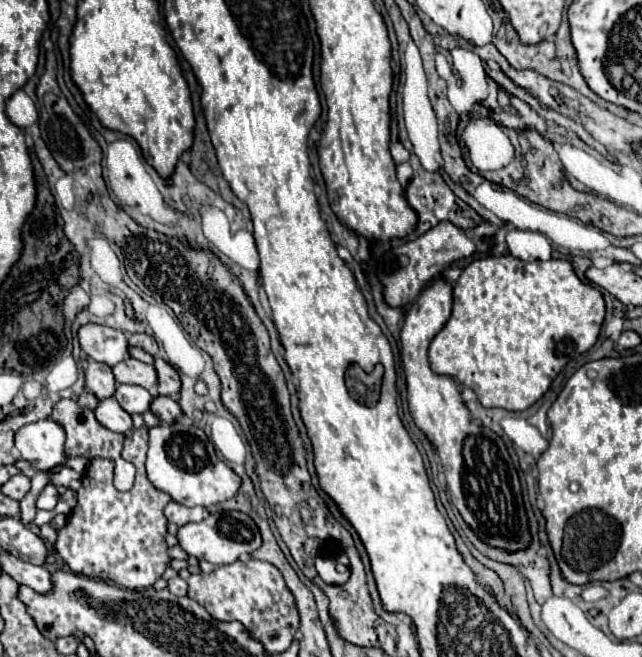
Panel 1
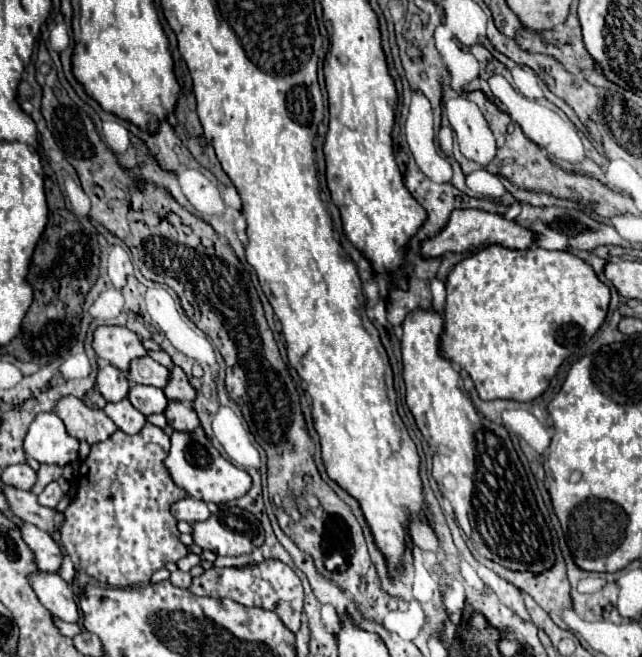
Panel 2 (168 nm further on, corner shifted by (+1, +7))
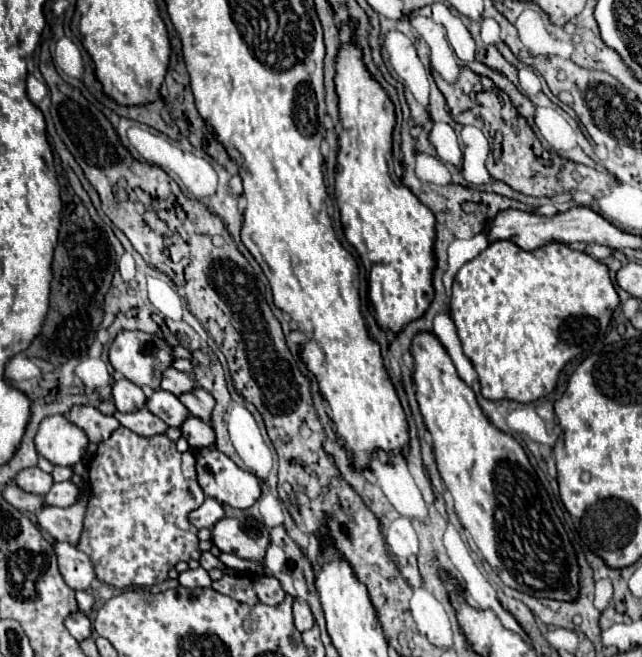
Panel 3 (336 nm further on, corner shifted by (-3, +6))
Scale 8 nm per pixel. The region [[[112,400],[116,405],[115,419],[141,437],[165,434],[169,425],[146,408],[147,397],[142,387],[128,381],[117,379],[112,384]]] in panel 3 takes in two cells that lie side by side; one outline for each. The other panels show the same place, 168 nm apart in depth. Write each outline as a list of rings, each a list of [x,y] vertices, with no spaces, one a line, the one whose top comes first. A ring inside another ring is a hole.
[[[126,378],[117,379],[112,385],[112,400],[116,405],[116,410],[121,413],[136,413],[140,409],[146,408],[148,398],[141,390],[141,386],[135,385]]]
[[[147,408],[140,409],[136,413],[121,413],[116,410],[114,417],[119,421],[120,426],[126,427],[145,438],[165,434],[169,429],[167,423],[150,413]]]

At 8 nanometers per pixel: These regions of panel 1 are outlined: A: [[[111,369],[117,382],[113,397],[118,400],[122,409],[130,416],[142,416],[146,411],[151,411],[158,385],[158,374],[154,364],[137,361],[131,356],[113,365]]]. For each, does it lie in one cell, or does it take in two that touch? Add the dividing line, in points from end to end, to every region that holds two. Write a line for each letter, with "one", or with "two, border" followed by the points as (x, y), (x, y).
A: two, border (117, 384), (126, 383), (143, 386), (153, 395)

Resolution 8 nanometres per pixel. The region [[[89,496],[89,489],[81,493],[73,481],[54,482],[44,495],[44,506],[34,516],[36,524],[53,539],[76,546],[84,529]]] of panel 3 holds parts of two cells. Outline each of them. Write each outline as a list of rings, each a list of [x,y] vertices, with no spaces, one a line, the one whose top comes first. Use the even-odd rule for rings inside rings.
[[[73,481],[54,482],[47,495],[44,495],[44,501],[47,505],[66,508],[78,504],[80,496],[80,487]]]
[[[85,489],[81,493],[78,504],[66,508],[44,504],[34,516],[36,524],[53,539],[76,546],[84,529],[89,496],[89,489]]]

